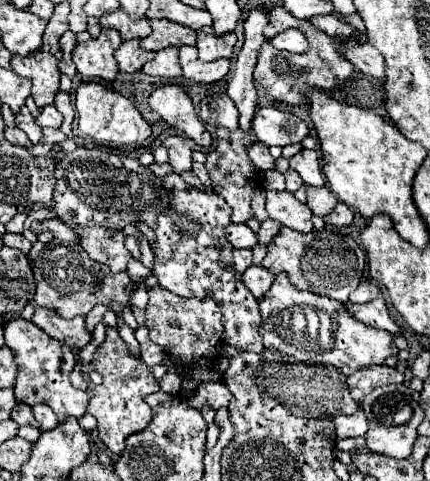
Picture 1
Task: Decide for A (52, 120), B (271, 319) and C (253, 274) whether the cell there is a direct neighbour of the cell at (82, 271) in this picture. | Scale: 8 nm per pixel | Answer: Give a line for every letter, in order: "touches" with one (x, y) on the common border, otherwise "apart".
A: apart
B: apart
C: apart

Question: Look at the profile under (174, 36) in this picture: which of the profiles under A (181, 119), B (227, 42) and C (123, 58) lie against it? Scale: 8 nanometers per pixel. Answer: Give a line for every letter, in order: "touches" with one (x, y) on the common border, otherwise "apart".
A: apart
B: touches (196, 37)
C: touches (145, 50)

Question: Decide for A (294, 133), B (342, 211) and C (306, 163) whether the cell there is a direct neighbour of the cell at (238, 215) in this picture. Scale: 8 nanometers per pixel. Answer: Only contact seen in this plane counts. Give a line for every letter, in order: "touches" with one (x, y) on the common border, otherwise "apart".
A: touches (254, 135)
B: apart
C: apart

